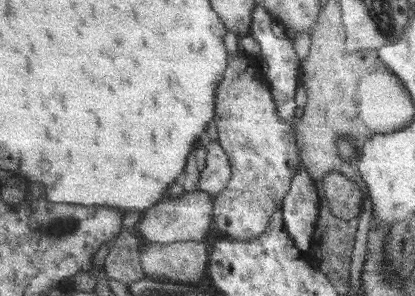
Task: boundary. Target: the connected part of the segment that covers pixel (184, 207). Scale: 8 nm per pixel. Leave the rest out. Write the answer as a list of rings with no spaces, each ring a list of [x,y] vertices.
[[[196,189],[184,191],[179,196],[172,197],[168,206],[154,205],[148,209],[139,224],[142,239],[173,243],[180,241],[205,241],[206,234],[212,228],[215,198],[210,193]]]

